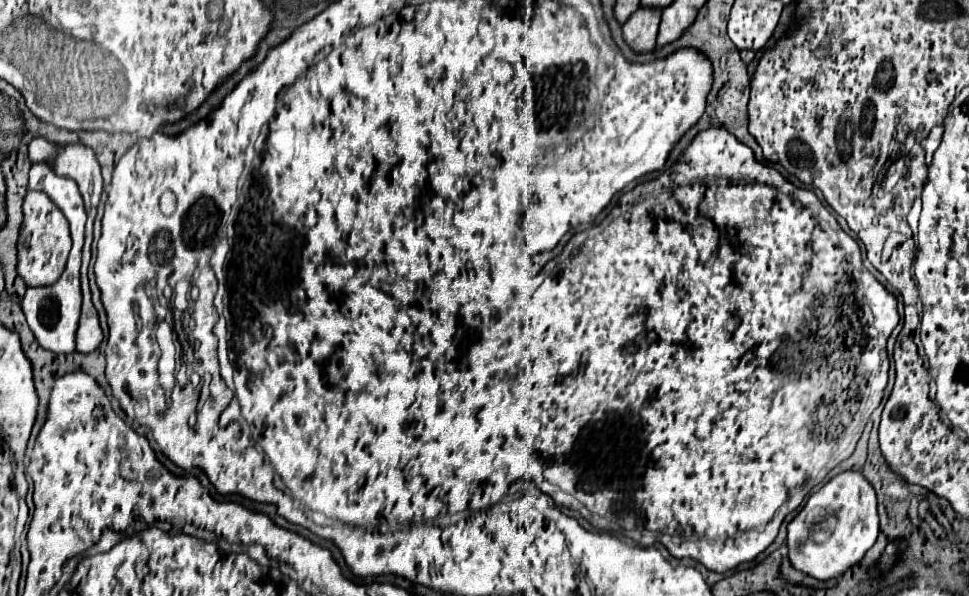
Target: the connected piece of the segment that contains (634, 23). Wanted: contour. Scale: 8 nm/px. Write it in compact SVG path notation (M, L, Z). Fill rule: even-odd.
M639 7L623 23L623 39L635 51L649 51L655 47L655 41L657 41L659 21L661 21L661 9Z

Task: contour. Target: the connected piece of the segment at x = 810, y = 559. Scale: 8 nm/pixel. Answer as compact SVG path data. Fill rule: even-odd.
M849 469L835 475L819 491L815 491L799 515L787 527L789 559L795 569L817 577L839 577L845 569L859 563L861 557L873 547L879 533L877 495L873 485L861 471Z

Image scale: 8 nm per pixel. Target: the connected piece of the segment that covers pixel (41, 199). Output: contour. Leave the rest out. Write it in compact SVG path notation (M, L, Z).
M27 191L23 197L23 225L17 241L17 273L29 287L53 285L59 281L71 251L69 223L61 209L43 191Z

